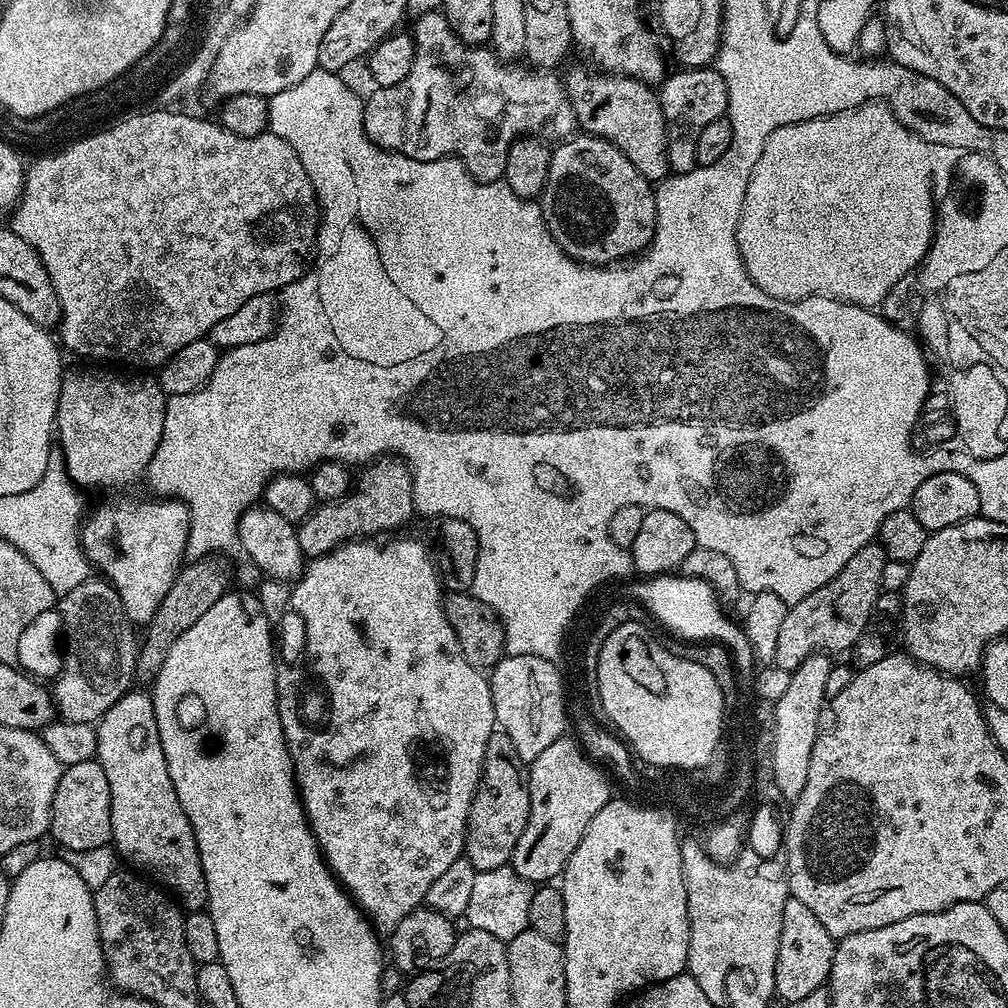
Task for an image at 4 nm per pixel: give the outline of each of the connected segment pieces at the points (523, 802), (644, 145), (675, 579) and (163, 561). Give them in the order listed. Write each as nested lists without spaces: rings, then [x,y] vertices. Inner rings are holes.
[[[495,731],[486,746],[484,769],[480,775],[480,785],[474,794],[474,802],[470,806],[468,825],[464,831],[463,859],[470,862],[477,872],[495,870],[507,865],[514,854],[514,846],[518,846],[518,838],[522,838],[522,830],[526,830],[526,822],[530,818],[530,794],[526,783],[526,772],[522,761],[518,758],[518,750],[514,750],[514,742],[502,731]]]
[[[576,68],[569,76],[566,76],[566,87],[568,89],[569,100],[572,103],[574,114],[576,115],[576,123],[589,136],[597,136],[603,140],[609,140],[614,146],[618,146],[618,150],[622,150],[622,154],[626,154],[626,158],[630,158],[630,162],[634,166],[634,170],[638,170],[638,174],[642,174],[649,182],[659,182],[669,175],[668,159],[666,158],[666,122],[664,115],[660,109],[659,95],[649,85],[642,83],[640,80],[635,80],[629,76],[614,76],[611,74],[595,74],[591,76],[588,72],[583,72],[582,69]]]
[[[680,574],[643,577],[637,581],[624,592],[628,600],[641,604],[644,609],[649,611],[653,619],[659,619],[666,627],[681,634],[681,639],[690,642],[723,644],[732,655],[737,679],[743,683],[746,681],[746,684],[753,681],[756,670],[754,650],[743,627],[737,621],[732,622],[724,614],[720,608],[722,604],[719,597],[708,583]]]
[[[116,496],[93,512],[91,509],[80,529],[80,542],[89,565],[112,585],[136,626],[146,626],[154,618],[182,567],[188,546],[188,507],[175,498],[151,499]]]

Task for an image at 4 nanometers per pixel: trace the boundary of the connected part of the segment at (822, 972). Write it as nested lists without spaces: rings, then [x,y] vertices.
[[[789,898],[786,910],[782,910],[782,934],[778,942],[778,962],[774,982],[776,996],[785,1005],[798,1002],[798,998],[806,998],[806,994],[814,994],[814,990],[825,987],[830,974],[830,966],[834,962],[837,941],[814,918],[813,912],[803,902]]]

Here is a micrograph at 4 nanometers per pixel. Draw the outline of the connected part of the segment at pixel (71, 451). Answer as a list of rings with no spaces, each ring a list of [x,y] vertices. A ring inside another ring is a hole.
[[[80,368],[65,371],[54,432],[73,484],[124,488],[141,479],[162,436],[165,403],[166,394],[155,379],[132,376],[127,380],[116,372],[83,372]]]

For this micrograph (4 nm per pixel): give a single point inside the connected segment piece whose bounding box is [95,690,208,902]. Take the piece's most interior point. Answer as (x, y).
(149, 827)

